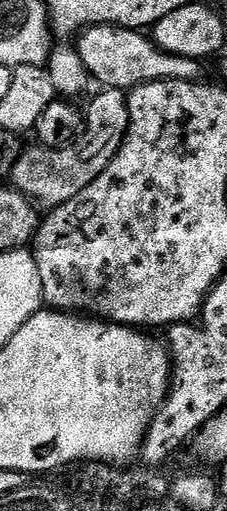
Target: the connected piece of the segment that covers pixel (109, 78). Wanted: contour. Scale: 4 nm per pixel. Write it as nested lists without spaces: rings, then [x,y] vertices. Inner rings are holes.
[[[95,24],[77,37],[76,47],[82,65],[102,88],[121,88],[129,90],[161,80],[201,81],[203,61],[177,56],[165,52],[145,31],[133,28],[120,28],[117,24]]]

